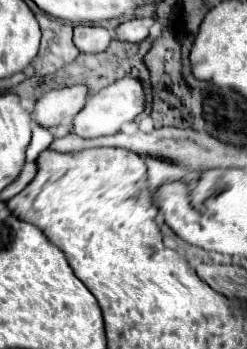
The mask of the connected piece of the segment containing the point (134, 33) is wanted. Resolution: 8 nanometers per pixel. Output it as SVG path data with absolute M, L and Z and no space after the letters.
M138 18L138 20L124 22L124 24L120 24L116 28L116 40L122 40L122 42L142 42L144 38L148 38L152 24L154 24L152 18Z

